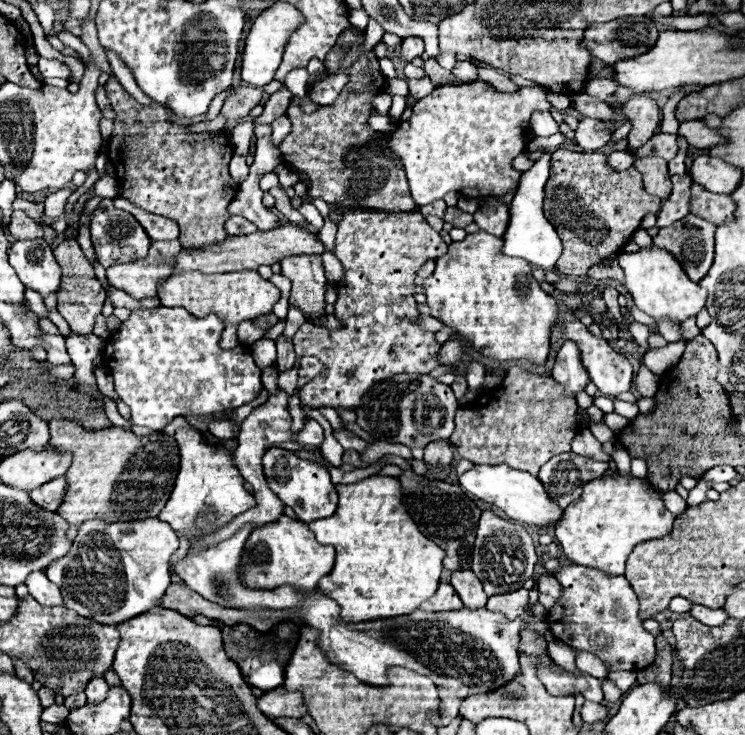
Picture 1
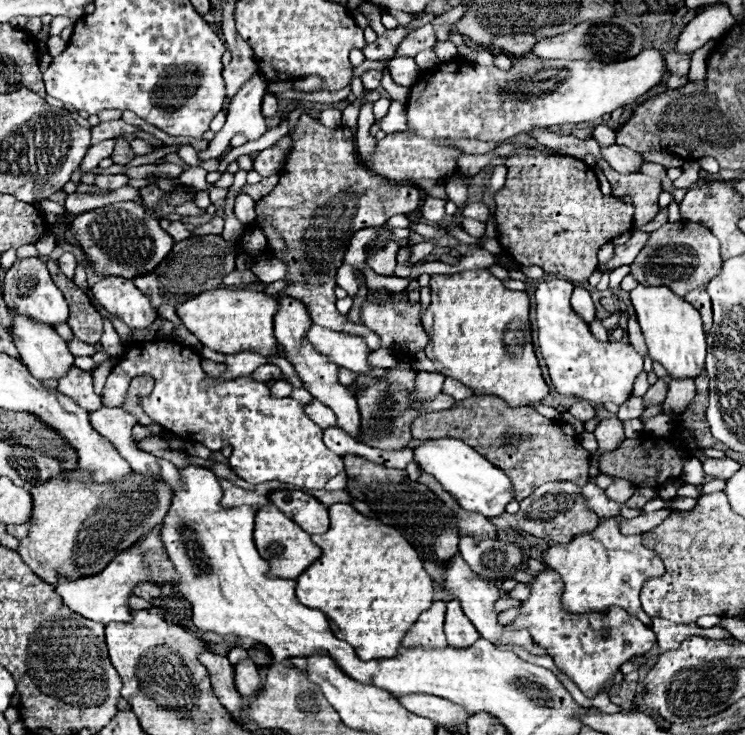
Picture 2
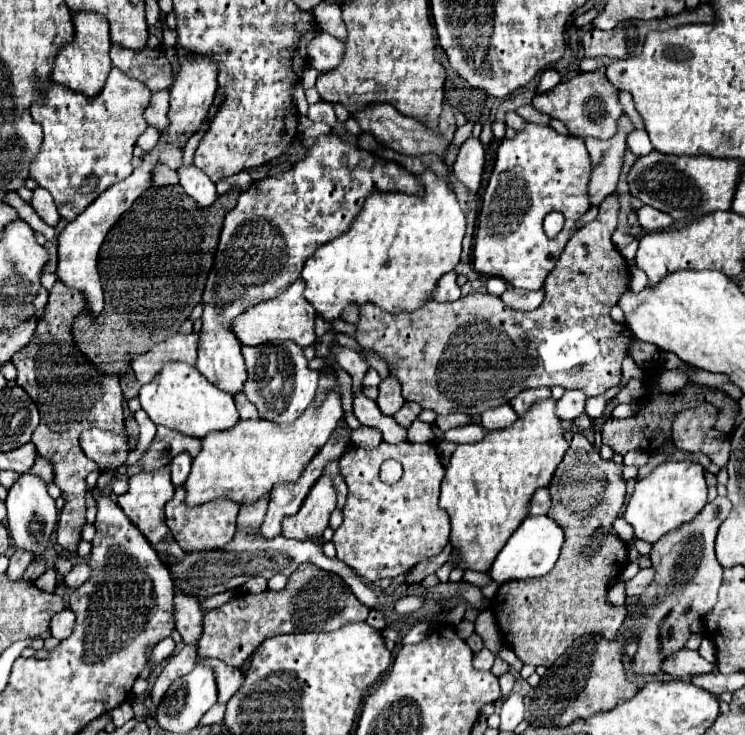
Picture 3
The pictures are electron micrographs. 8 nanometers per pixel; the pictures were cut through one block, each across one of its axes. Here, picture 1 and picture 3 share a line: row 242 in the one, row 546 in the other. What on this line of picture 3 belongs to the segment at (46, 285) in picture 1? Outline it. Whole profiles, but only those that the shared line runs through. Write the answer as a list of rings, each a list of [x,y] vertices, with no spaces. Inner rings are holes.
[[[22,474],[16,484],[10,488],[8,498],[6,498],[6,508],[8,508],[8,532],[12,538],[12,544],[16,550],[26,550],[32,552],[34,558],[44,556],[44,550],[50,542],[50,536],[54,532],[54,526],[58,522],[58,510],[54,500],[46,492],[46,484],[42,478],[32,476],[32,474]]]

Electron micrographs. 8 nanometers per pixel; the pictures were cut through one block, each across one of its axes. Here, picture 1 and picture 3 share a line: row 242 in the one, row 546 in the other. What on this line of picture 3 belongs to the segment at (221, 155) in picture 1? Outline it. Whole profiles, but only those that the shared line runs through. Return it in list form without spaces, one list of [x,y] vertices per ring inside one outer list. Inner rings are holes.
[[[176,488],[174,498],[166,504],[166,524],[172,530],[176,542],[180,544],[180,548],[184,552],[190,550],[212,550],[212,548],[220,548],[226,542],[232,540],[234,532],[236,532],[236,514],[238,514],[238,504],[220,498],[208,504],[200,504],[194,508],[184,506],[184,488]]]

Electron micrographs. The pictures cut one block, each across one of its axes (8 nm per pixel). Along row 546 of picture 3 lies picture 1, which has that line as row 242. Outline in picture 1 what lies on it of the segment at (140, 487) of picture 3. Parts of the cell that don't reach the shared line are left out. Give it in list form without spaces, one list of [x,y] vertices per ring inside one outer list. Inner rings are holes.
[[[170,240],[166,244],[154,242],[144,260],[128,264],[112,264],[106,268],[110,286],[124,290],[136,300],[156,298],[158,284],[172,274],[174,256],[182,250],[180,240]]]

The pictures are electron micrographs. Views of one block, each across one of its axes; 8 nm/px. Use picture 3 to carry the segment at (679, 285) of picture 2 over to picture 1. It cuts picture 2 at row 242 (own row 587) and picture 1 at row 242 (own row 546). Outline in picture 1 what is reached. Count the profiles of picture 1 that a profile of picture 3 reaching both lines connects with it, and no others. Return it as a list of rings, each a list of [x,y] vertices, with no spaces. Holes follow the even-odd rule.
[[[688,214],[672,226],[662,228],[652,242],[656,248],[670,252],[688,278],[698,282],[706,276],[714,260],[714,232],[714,224]]]

